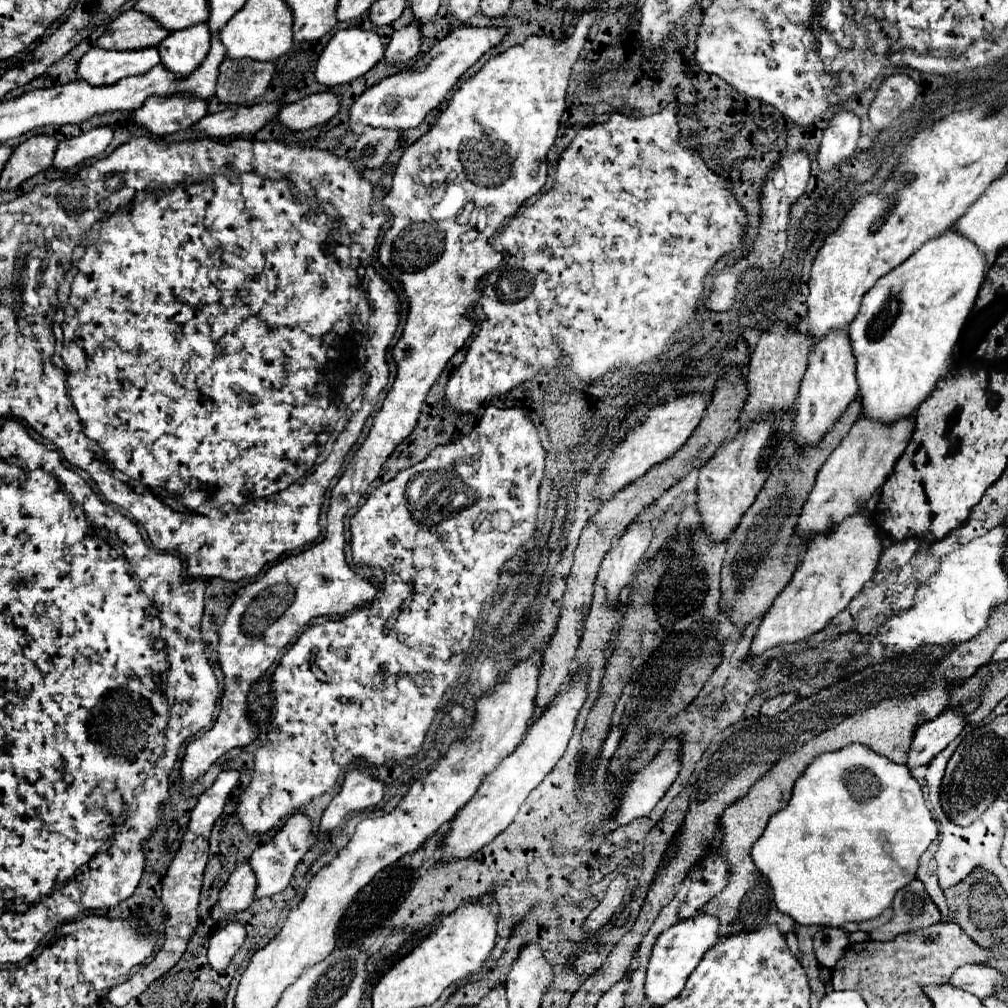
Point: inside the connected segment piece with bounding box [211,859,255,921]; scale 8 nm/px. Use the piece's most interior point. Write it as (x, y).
(239, 892)

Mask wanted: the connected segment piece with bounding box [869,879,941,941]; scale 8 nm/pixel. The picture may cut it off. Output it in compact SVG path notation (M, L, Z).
M913 879L907 887L895 893L893 917L879 929L873 929L869 937L873 941L889 941L901 933L931 927L939 921L939 909L933 905L919 879Z

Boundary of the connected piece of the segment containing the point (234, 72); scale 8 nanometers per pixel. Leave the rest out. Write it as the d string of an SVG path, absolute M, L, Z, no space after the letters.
M225 59L219 67L219 81L215 95L223 103L249 103L265 93L273 73L275 63L259 63L255 59Z

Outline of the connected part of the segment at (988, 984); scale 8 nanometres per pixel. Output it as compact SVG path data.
M967 965L967 967L959 967L949 983L955 985L957 989L969 991L973 995L977 995L979 999L991 997L995 993L997 987L1001 987L1001 983L1005 981L1005 977L991 967L983 967L983 965Z

